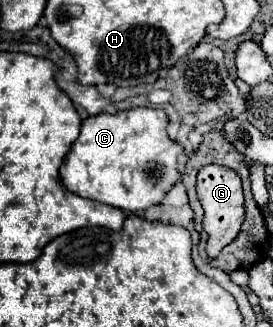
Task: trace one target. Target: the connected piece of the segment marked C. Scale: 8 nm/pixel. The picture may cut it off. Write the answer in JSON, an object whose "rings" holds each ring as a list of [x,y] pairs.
{"rings":[[[130,108],[116,114],[96,114],[82,122],[82,132],[72,144],[62,168],[62,184],[84,198],[92,198],[124,212],[140,212],[156,206],[164,200],[166,192],[180,180],[178,158],[184,154],[184,146],[172,140],[166,132],[168,116],[160,108]]]}

